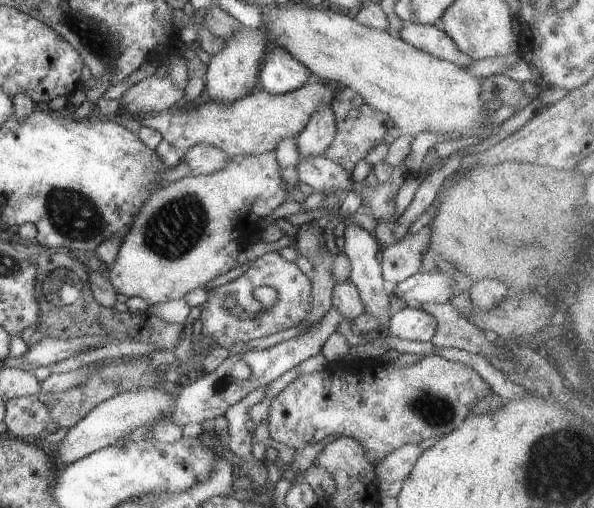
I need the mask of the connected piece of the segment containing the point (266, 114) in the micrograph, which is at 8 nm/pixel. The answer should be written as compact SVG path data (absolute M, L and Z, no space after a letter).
M322 80L313 84L306 83L295 91L281 95L273 95L262 88L256 88L231 105L208 100L206 104L200 104L190 112L175 106L160 111L158 116L152 116L150 112L146 115L148 120L144 125L158 130L164 140L183 152L192 145L206 143L218 147L231 157L261 155L275 152L281 140L298 136L317 108L330 105L336 95L336 84Z

